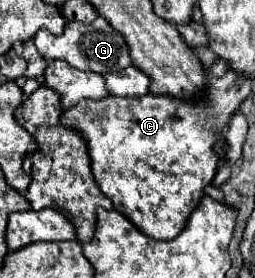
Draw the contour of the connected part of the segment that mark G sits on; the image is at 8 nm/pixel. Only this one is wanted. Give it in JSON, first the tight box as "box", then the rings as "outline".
{"box":[33,16,131,74],"outline":[[[101,16],[89,24],[69,22],[61,36],[53,36],[49,30],[39,30],[33,40],[35,40],[35,46],[43,58],[49,58],[49,60],[59,58],[59,60],[65,60],[73,68],[79,68],[79,70],[91,70],[91,72],[105,74],[105,72],[117,72],[117,70],[131,66],[129,50],[125,46],[123,36],[119,36],[119,32],[115,32],[107,24],[107,20]]]}

